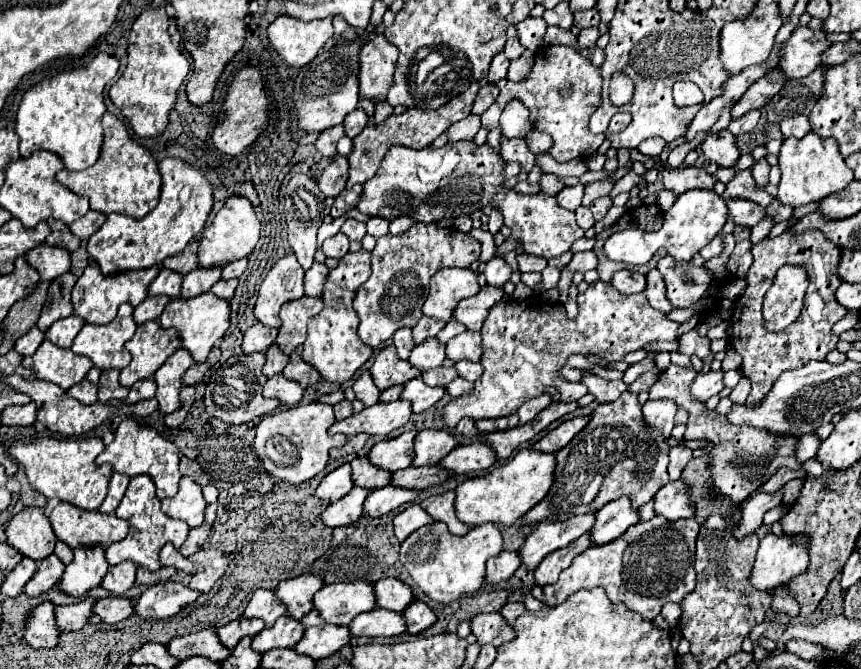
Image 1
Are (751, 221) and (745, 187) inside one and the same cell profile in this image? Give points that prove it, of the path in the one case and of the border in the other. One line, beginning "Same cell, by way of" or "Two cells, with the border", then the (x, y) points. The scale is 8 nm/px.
Two cells, with the border (726, 201), (736, 198), (751, 200), (752, 202), (755, 202), (756, 204), (759, 204), (760, 206), (763, 206), (766, 209)

